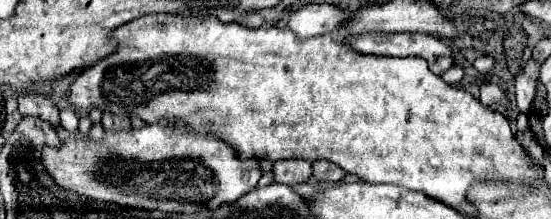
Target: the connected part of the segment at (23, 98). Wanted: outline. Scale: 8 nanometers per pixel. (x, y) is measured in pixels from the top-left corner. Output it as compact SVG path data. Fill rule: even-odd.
M22 92L20 98L18 98L18 110L20 110L22 116L38 116L38 118L42 118L42 120L50 122L54 128L60 124L56 104L44 94Z

